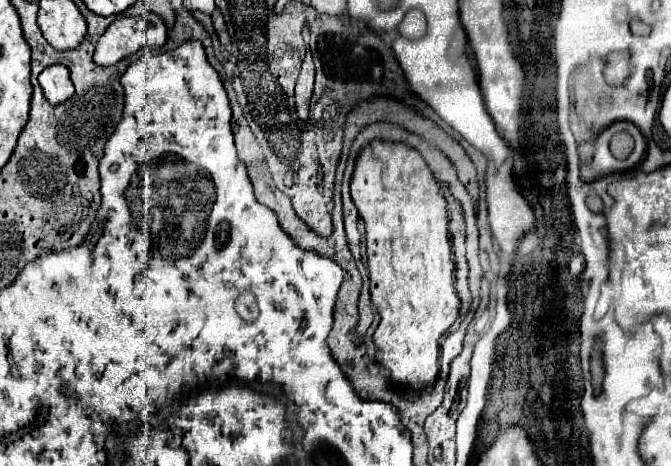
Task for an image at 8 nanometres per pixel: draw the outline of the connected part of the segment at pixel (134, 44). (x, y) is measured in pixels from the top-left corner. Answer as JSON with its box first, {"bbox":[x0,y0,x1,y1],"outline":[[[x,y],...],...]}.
{"bbox":[94,16,146,66],"outline":[[[134,16],[116,18],[108,26],[106,34],[98,40],[94,50],[94,62],[98,66],[112,66],[122,58],[138,52],[146,44],[146,32],[136,26],[140,20],[142,18]]]}

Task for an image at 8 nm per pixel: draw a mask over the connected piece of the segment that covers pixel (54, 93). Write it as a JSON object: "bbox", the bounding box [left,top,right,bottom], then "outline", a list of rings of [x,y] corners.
{"bbox":[38,64,74,104],"outline":[[[60,64],[48,66],[44,68],[38,80],[50,104],[62,104],[74,94],[74,84],[70,80],[70,70],[66,66],[60,66]]]}

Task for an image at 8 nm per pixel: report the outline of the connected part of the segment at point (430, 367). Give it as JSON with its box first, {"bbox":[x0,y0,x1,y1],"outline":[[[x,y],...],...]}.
{"bbox":[350,142,460,390],"outline":[[[374,142],[372,148],[364,150],[364,156],[358,156],[356,168],[354,168],[354,176],[352,176],[352,184],[350,184],[350,192],[352,192],[352,200],[360,212],[360,218],[366,224],[366,266],[368,266],[368,274],[370,274],[370,290],[372,290],[372,304],[376,306],[378,314],[380,314],[380,324],[372,336],[374,344],[376,344],[376,360],[390,370],[390,378],[394,384],[398,386],[410,386],[412,390],[422,390],[430,384],[434,384],[438,380],[440,374],[440,366],[438,366],[438,340],[440,336],[456,322],[458,318],[458,308],[460,308],[460,300],[454,288],[456,282],[456,266],[454,266],[454,256],[452,256],[452,246],[450,246],[450,236],[448,236],[448,208],[446,208],[446,200],[440,192],[438,182],[434,180],[434,176],[430,174],[430,168],[426,166],[426,162],[422,162],[422,156],[408,148],[406,144],[394,144],[394,142]]]}

